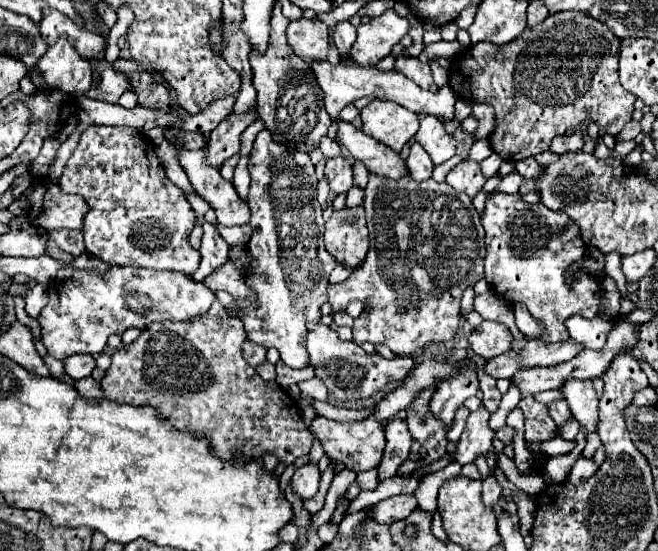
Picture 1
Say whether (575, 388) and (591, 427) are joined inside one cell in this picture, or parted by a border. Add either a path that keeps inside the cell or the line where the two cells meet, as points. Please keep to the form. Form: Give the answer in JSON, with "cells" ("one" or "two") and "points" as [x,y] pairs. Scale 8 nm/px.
{"cells":"one","points":[[579,408]]}

